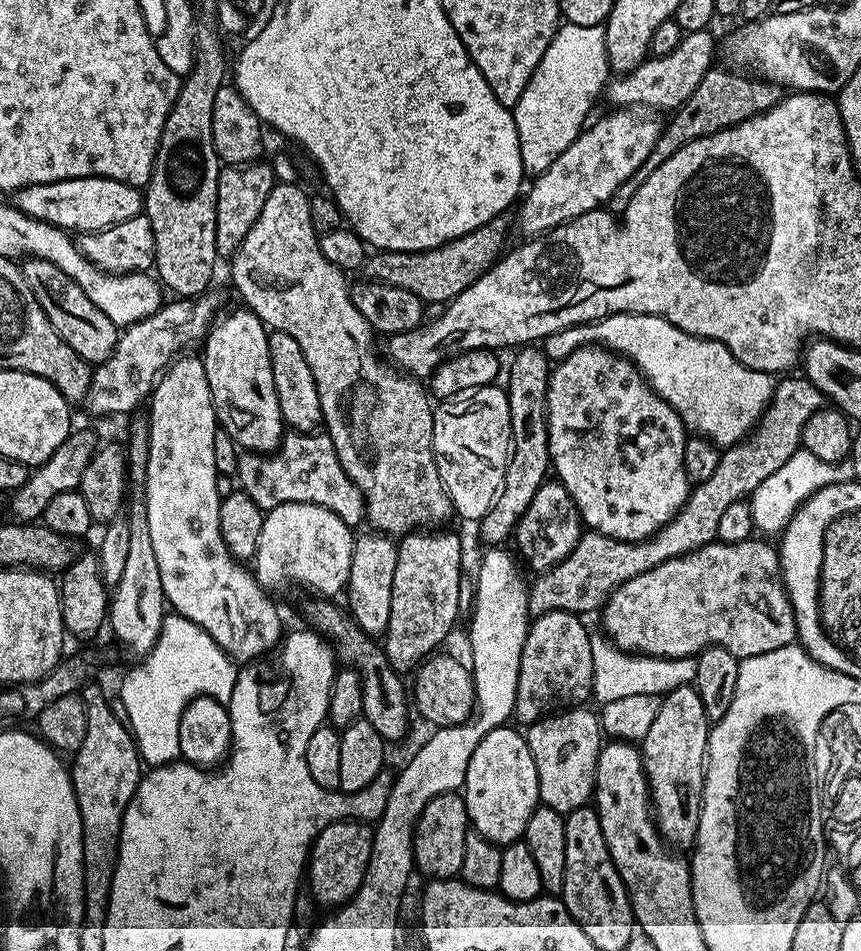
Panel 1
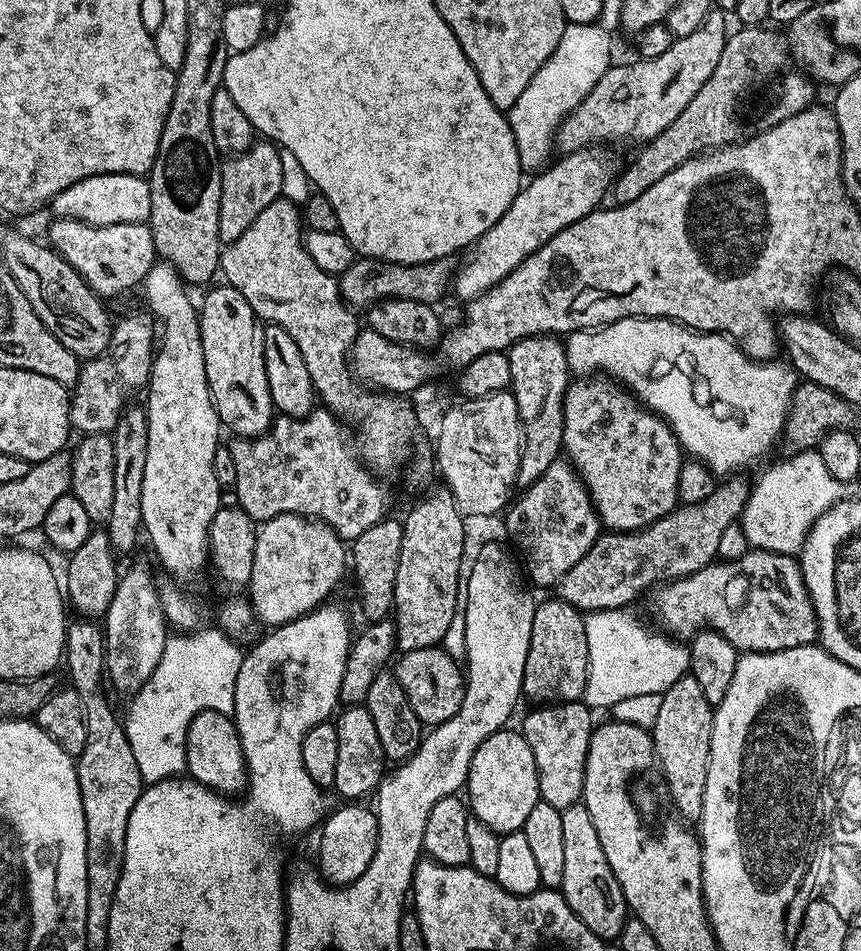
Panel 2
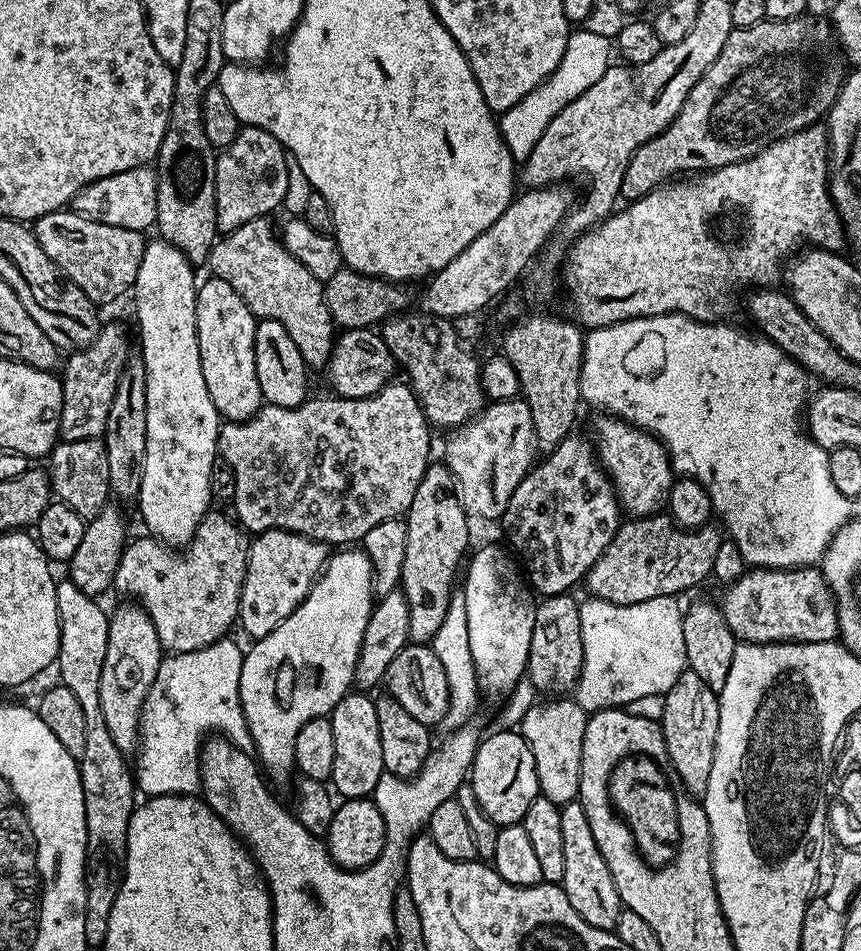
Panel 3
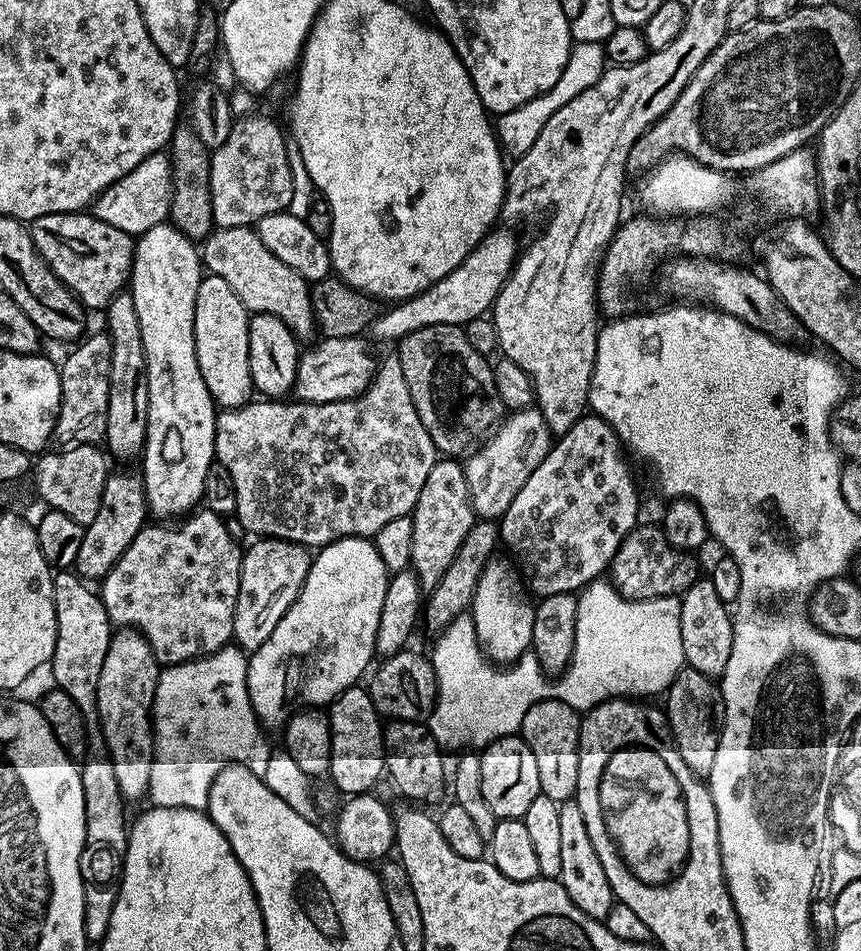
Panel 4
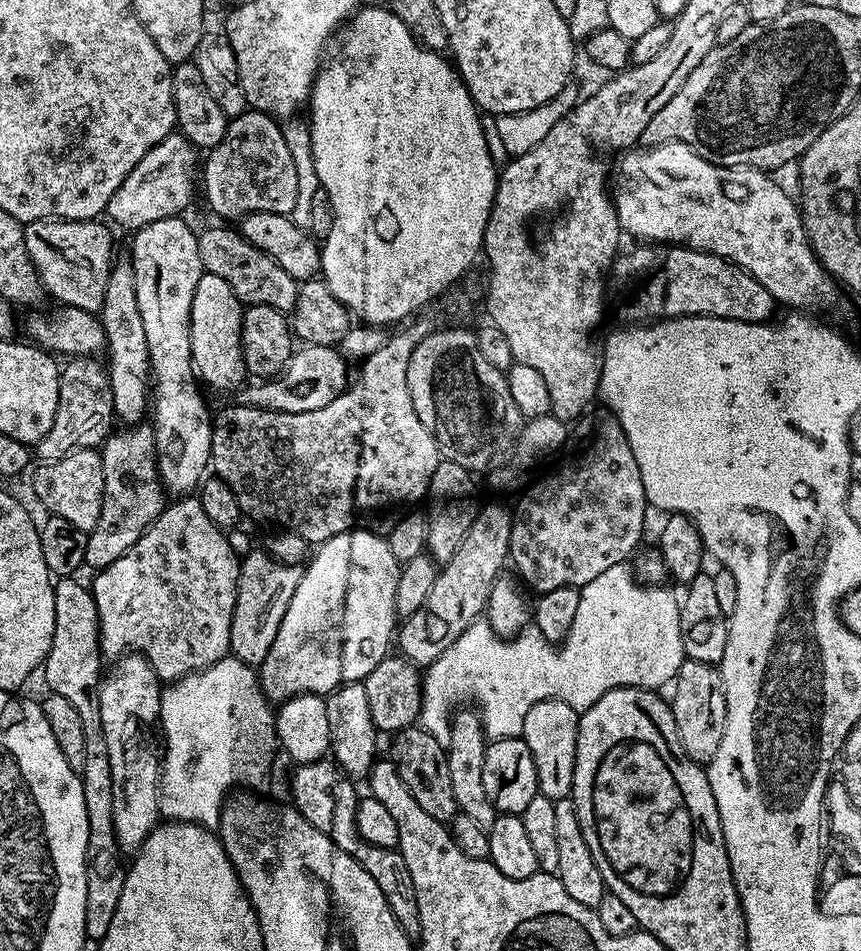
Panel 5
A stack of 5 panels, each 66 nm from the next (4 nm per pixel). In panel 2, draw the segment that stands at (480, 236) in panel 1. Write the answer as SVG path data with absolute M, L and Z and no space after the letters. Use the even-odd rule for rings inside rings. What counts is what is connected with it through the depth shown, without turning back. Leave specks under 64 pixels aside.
M443 256L432 262L402 264L385 260L357 258L354 263L338 277L340 299L356 310L367 309L368 305L390 297L406 298L423 304L437 305L445 296L446 288L451 285L458 267L454 256Z

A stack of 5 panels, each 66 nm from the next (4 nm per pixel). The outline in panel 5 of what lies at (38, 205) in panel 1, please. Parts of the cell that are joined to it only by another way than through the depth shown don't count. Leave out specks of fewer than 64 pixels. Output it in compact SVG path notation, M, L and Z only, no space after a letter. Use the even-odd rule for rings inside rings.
M179 134L168 136L158 146L154 146L130 170L130 174L114 190L114 198L108 203L107 219L121 224L124 228L135 230L145 228L150 222L162 218L180 216L183 208L192 200L192 183L198 180L198 152L187 138Z

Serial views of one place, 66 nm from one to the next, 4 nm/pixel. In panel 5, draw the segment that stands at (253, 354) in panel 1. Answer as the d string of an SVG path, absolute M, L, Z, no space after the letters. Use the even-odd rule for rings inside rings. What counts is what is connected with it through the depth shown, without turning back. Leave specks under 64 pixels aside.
M204 272L198 286L194 286L194 298L190 306L190 350L195 375L205 380L212 388L220 392L239 389L246 380L244 355L240 331L244 308L242 302L230 290L226 278L218 278L218 274Z

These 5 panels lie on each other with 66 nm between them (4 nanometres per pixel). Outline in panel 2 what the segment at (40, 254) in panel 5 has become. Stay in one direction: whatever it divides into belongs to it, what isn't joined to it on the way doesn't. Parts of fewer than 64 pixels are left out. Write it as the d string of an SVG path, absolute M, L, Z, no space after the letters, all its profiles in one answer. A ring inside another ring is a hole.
M56 218L53 219L48 230L47 239L61 257L68 264L78 270L80 276L96 294L102 298L116 296L134 286L139 287L153 265L157 261L156 247L152 228L145 223L114 223L112 226L94 227L92 224L77 220Z

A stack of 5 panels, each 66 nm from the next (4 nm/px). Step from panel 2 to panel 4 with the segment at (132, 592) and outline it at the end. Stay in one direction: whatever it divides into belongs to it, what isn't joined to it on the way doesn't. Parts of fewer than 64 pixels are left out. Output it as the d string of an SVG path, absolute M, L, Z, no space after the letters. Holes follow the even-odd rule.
M117 627L106 650L106 662L102 662L102 674L98 674L98 718L100 732L104 736L106 755L112 761L114 774L118 778L120 792L125 801L144 800L148 794L150 766L154 755L154 729L152 727L152 703L162 668L156 662L156 655L150 650L146 638L134 628Z

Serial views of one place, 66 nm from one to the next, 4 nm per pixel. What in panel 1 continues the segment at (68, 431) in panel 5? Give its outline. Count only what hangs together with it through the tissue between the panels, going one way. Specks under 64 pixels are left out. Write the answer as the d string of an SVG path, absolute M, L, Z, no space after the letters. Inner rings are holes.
M212 295L173 299L173 304L165 303L154 314L150 314L150 318L129 324L123 329L116 337L116 345L110 358L106 358L101 364L93 367L86 407L96 416L116 416L119 412L135 413L139 407L137 405L143 398L145 401L145 398L151 397L152 390L156 387L156 382L164 369L181 354L199 349L208 339L208 329L212 327L221 311L219 298Z

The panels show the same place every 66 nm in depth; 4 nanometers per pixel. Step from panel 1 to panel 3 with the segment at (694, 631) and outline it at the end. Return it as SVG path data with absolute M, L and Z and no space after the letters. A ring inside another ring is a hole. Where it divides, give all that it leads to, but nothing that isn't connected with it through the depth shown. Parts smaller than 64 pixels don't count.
M819 567L803 568L752 568L725 587L722 611L737 641L746 644L822 644L838 636L838 605L832 598L823 571Z

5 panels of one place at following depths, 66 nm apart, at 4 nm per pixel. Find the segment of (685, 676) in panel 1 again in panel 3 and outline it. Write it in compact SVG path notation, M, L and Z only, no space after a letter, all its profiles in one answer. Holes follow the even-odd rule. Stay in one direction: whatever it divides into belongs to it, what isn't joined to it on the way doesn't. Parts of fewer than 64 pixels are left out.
M659 596L637 604L611 604L595 598L580 604L584 665L574 699L584 712L624 708L638 698L660 698L678 682L688 662L680 602L674 596Z

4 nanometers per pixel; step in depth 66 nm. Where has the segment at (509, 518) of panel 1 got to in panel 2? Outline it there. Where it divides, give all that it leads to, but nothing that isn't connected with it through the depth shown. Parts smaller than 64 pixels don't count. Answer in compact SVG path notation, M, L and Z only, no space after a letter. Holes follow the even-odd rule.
M552 334L528 336L525 340L518 340L507 349L506 353L510 364L510 391L514 402L518 402L522 437L516 484L521 489L525 489L529 488L538 478L542 478L542 474L550 470L555 460L561 459L564 447L564 395L570 383L570 369L563 343Z

